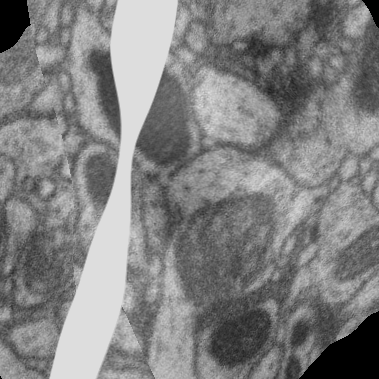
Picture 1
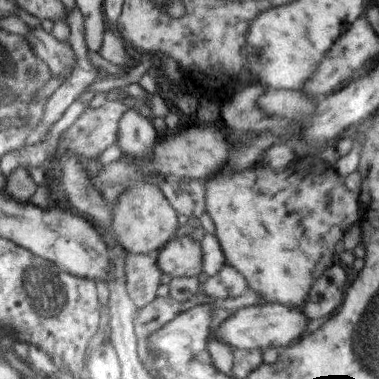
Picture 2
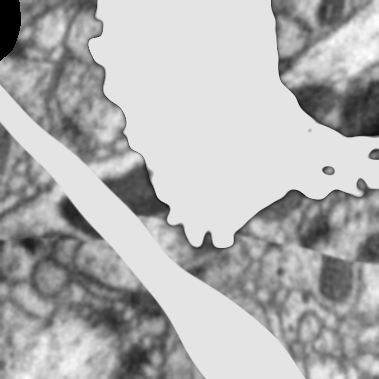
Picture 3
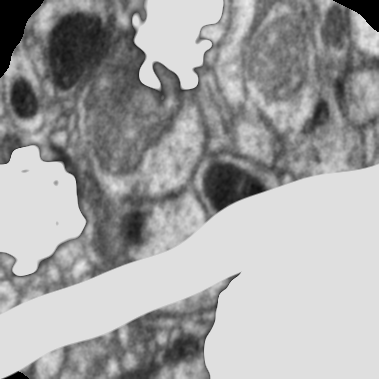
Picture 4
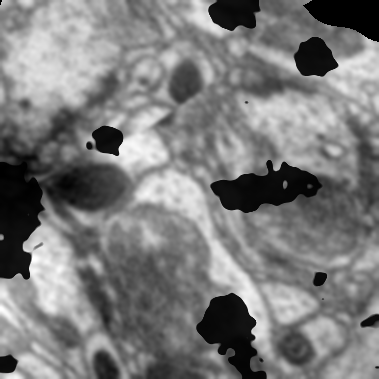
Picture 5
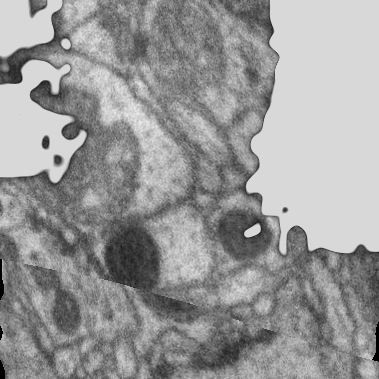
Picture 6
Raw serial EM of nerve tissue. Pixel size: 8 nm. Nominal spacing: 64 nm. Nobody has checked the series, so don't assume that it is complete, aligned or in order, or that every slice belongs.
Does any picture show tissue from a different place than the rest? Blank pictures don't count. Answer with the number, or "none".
2

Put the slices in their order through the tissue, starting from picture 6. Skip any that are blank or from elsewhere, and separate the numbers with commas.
6, 5, 4, 3, 1

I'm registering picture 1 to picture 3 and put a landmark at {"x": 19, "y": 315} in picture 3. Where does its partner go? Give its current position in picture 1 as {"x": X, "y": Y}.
{"x": 206, "y": 0}

